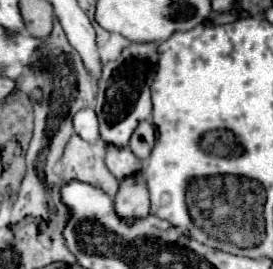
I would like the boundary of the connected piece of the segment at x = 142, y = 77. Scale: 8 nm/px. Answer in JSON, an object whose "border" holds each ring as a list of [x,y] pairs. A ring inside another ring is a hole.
{"border":[[[131,43],[121,51],[121,55],[115,61],[109,61],[103,67],[95,111],[99,117],[101,139],[105,143],[125,147],[135,127],[141,121],[151,119],[151,85],[157,73],[157,59],[159,55],[153,43]]]}

